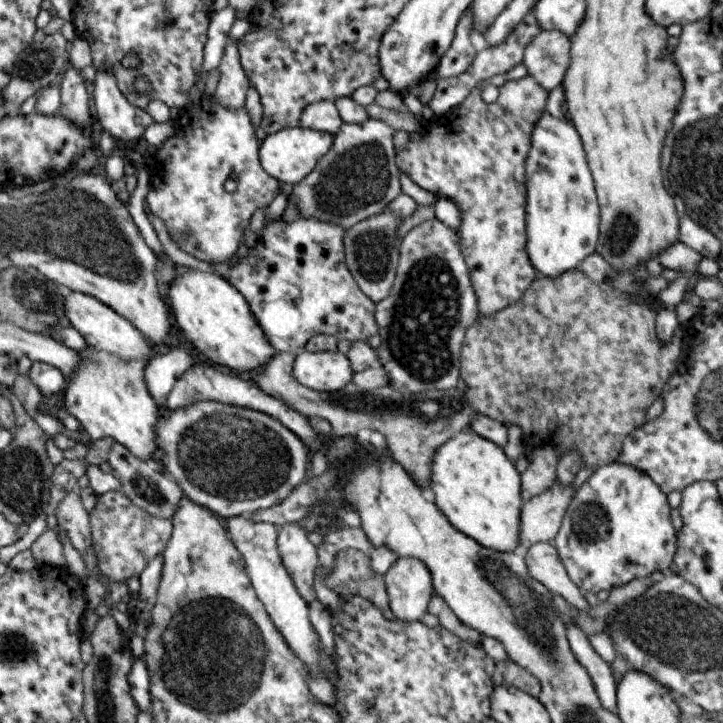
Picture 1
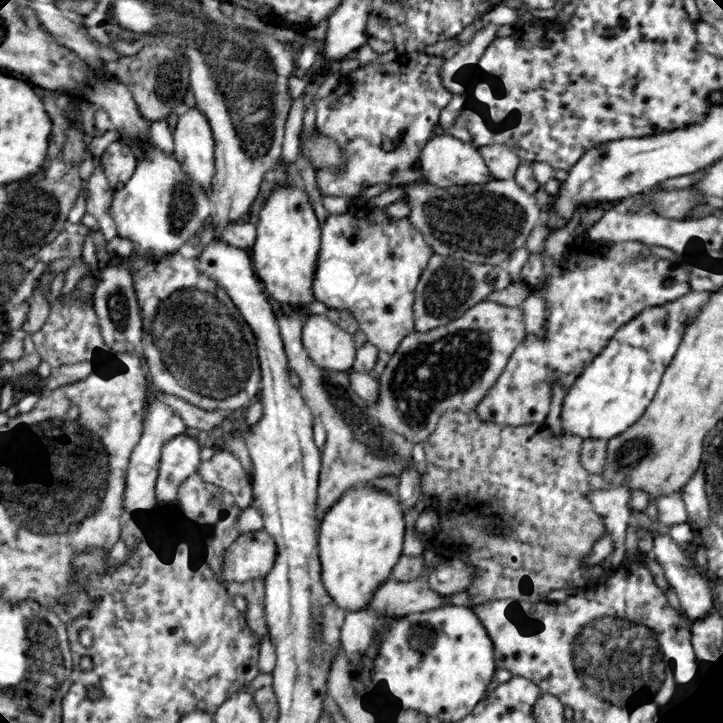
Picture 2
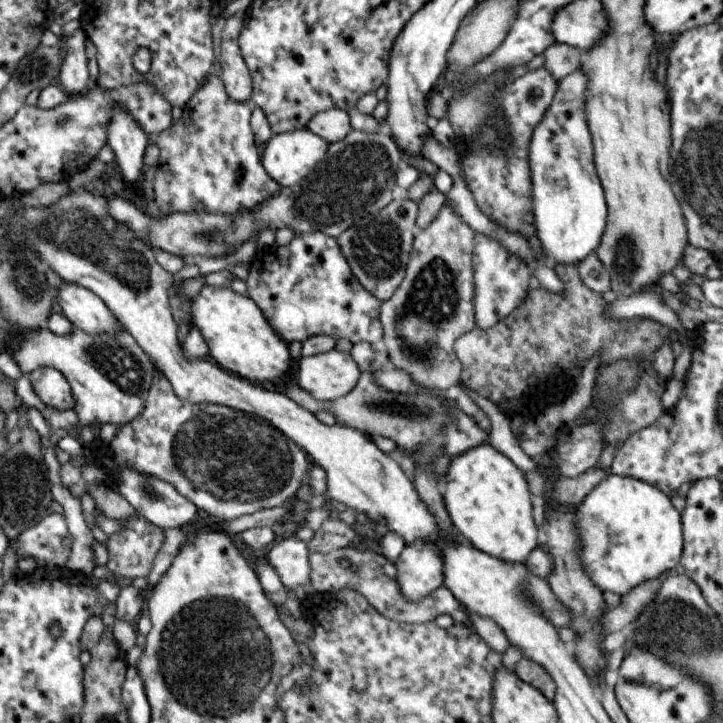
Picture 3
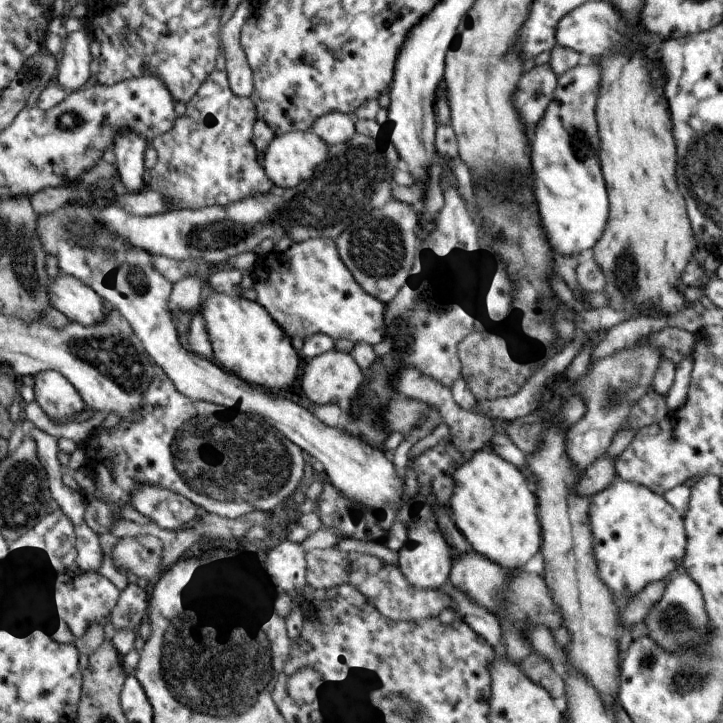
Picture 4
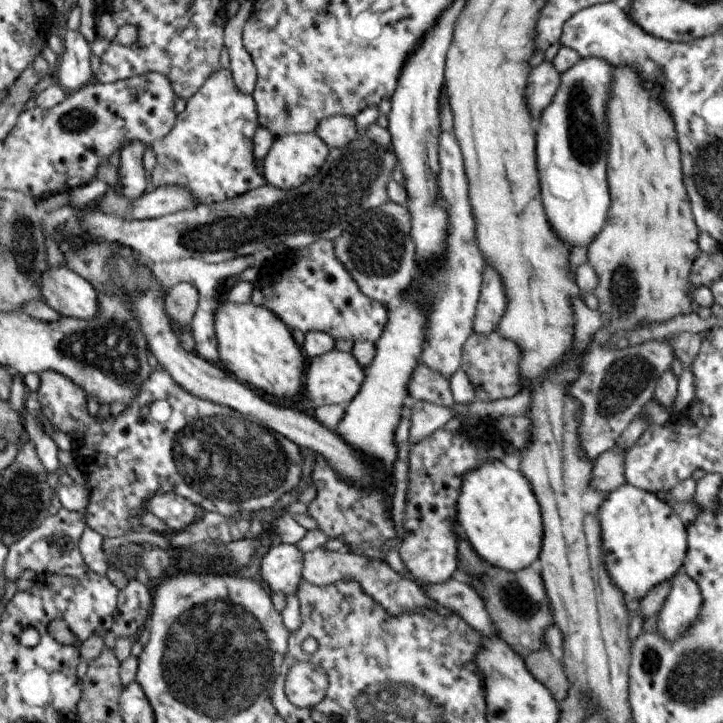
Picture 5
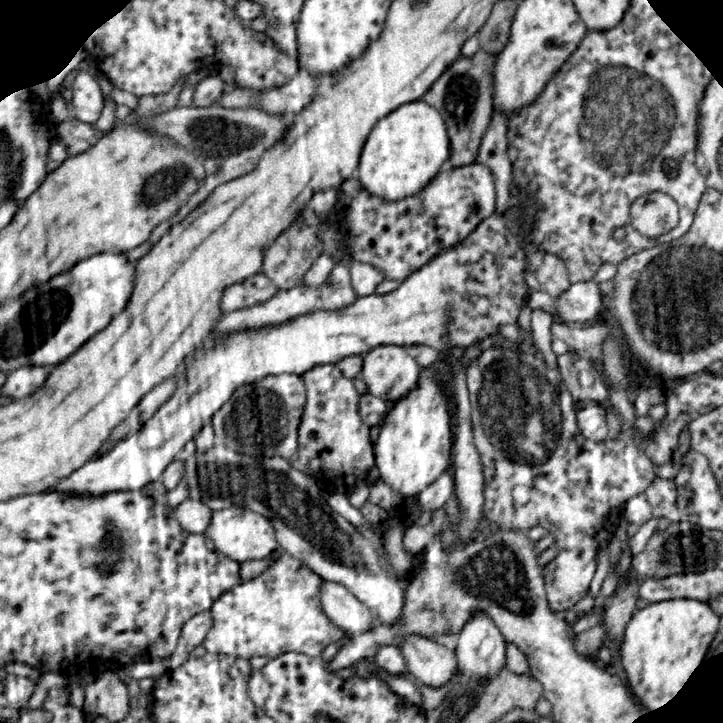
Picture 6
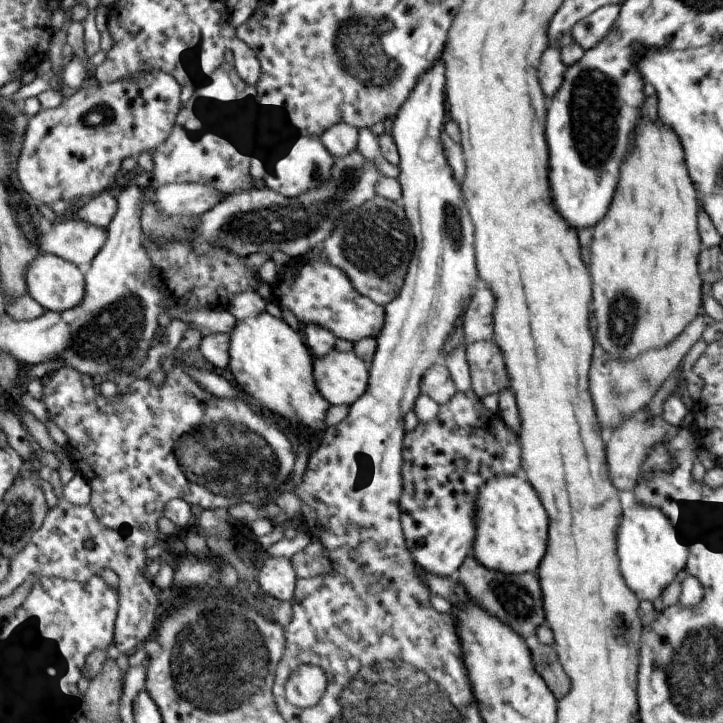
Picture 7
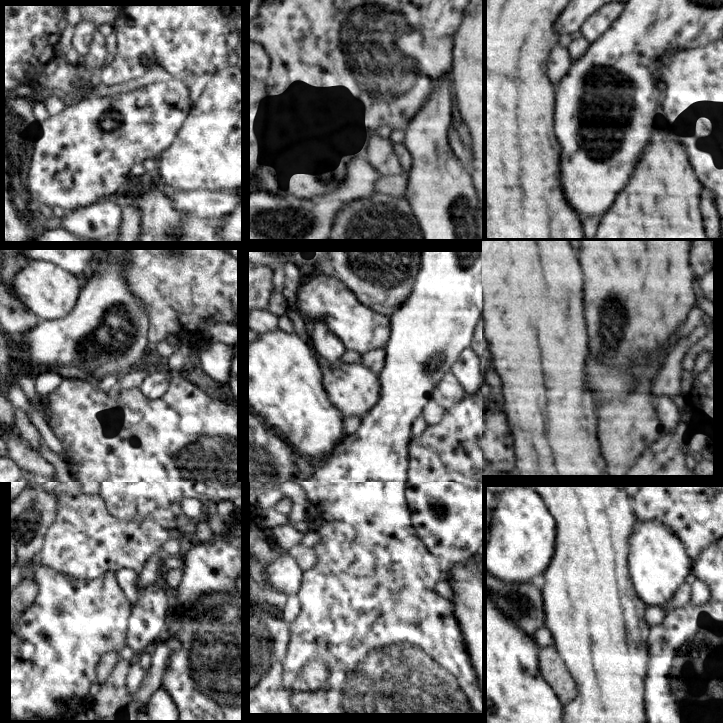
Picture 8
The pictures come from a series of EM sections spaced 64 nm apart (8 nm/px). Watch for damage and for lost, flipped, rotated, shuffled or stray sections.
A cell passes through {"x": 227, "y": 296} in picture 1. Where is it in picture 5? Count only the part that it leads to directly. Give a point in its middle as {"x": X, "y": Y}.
{"x": 257, "y": 347}

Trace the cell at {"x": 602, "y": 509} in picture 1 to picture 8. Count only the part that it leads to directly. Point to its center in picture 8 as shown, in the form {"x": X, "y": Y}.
{"x": 658, "y": 562}

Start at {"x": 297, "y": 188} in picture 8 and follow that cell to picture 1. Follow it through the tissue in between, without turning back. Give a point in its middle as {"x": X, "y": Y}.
{"x": 289, "y": 156}

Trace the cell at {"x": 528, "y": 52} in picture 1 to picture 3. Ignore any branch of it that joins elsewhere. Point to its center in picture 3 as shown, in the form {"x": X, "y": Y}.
{"x": 560, "y": 59}

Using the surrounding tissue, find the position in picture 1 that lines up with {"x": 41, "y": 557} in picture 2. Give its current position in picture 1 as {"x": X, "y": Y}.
{"x": 260, "y": 722}

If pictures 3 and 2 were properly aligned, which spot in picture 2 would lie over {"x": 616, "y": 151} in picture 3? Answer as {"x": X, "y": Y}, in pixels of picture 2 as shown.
{"x": 691, "y": 381}

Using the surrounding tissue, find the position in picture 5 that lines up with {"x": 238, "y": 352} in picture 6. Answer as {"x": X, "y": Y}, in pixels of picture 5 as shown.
{"x": 443, "y": 268}

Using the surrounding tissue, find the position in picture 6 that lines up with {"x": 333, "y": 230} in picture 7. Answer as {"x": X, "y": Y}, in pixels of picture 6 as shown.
{"x": 273, "y": 463}

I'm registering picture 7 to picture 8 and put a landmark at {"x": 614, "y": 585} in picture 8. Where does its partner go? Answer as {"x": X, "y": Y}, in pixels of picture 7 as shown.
{"x": 610, "y": 580}

